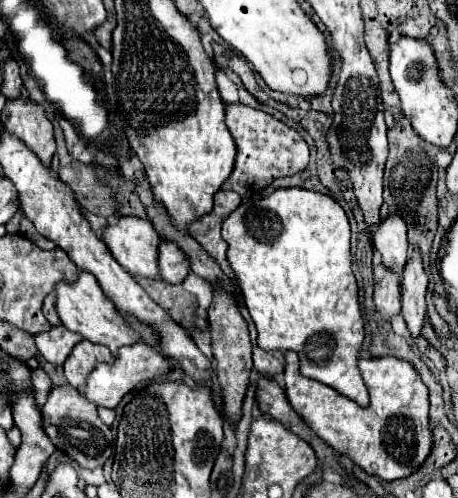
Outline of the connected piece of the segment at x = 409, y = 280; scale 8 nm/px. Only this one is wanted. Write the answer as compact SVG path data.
M415 247L411 251L411 257L407 259L401 277L403 277L403 281L401 281L401 295L403 295L401 315L405 317L411 337L419 337L419 333L423 329L425 293L427 293L427 285L429 285L429 277L423 269L419 247Z

